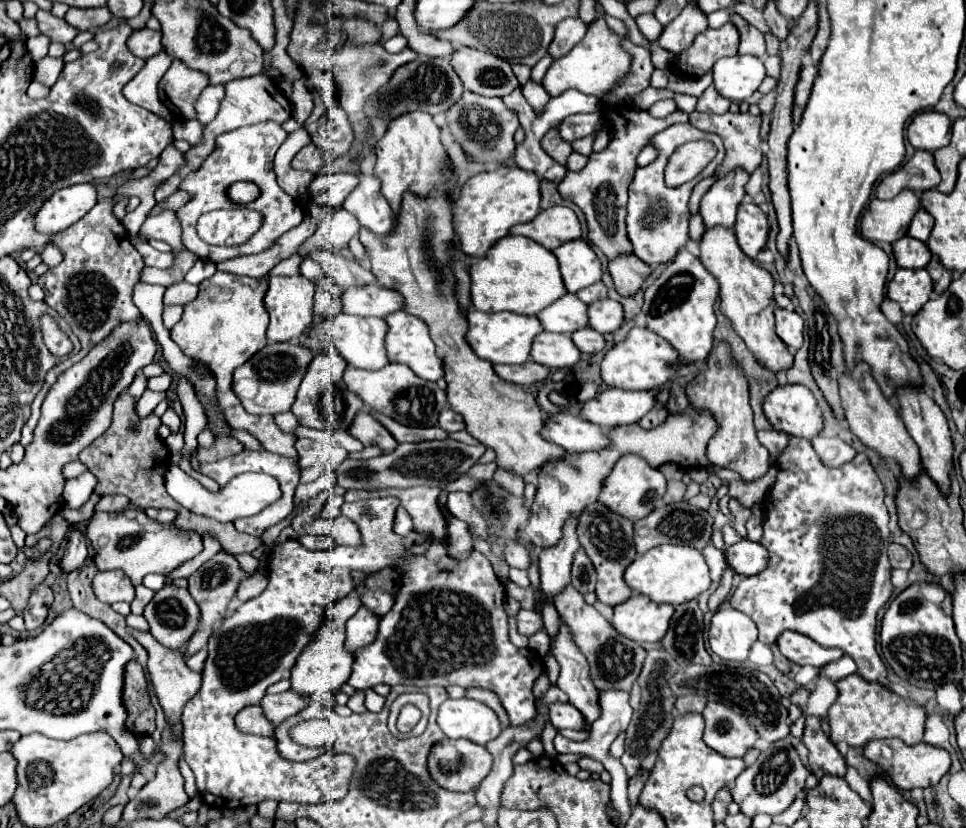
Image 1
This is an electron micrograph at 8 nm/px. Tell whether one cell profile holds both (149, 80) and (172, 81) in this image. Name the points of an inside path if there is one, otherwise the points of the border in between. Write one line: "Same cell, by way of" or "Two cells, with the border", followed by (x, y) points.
Two cells, with the border (174, 59), (171, 67), (165, 72), (163, 79), (160, 81), (159, 86), (164, 103), (176, 118)

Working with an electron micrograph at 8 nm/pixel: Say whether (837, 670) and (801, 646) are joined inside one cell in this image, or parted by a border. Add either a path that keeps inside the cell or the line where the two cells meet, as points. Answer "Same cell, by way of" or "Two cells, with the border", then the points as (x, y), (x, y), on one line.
Two cells, with the border (820, 669), (823, 669), (824, 667), (826, 667), (827, 664), (830, 664), (831, 662), (839, 661), (844, 656), (844, 654)

